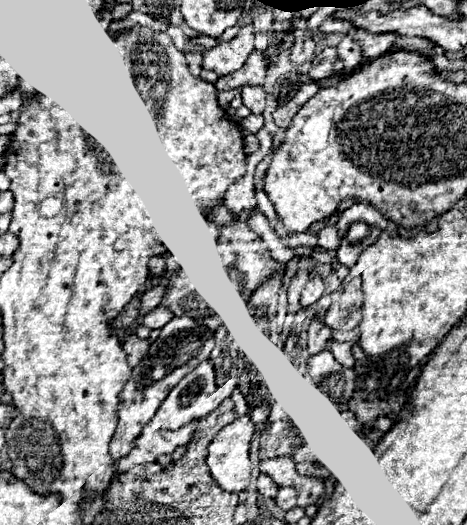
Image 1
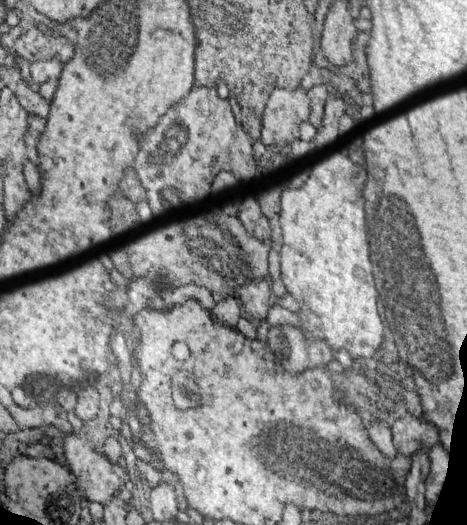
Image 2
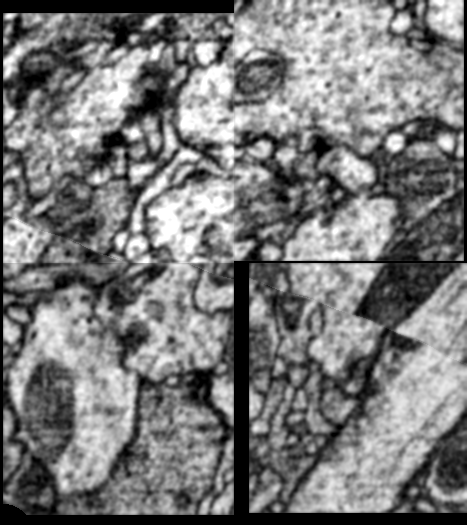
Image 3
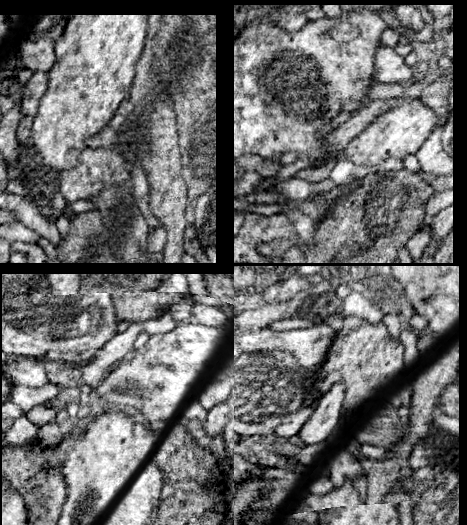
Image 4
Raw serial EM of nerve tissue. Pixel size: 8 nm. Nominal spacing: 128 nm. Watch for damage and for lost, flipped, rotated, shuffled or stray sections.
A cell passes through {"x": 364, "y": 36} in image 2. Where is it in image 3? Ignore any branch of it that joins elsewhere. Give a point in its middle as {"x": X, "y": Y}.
{"x": 295, "y": 470}

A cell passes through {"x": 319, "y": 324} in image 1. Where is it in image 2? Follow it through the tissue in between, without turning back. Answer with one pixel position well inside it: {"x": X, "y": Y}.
{"x": 255, "y": 223}

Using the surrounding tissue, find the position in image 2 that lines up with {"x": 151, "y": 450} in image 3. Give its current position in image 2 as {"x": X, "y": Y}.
{"x": 232, "y": 18}

